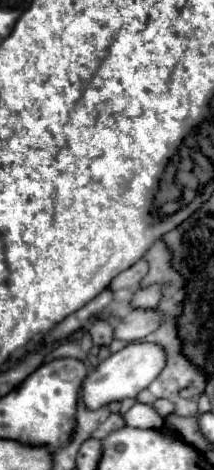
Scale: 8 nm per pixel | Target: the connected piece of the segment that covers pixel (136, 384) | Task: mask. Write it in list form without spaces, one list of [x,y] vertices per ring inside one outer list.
[[[131,343],[125,349],[109,355],[105,361],[101,361],[93,373],[89,373],[85,377],[85,381],[81,383],[79,395],[81,401],[87,409],[95,411],[101,409],[109,403],[115,401],[123,401],[123,399],[137,399],[137,395],[149,387],[149,383],[161,373],[165,365],[165,355],[161,351],[159,345],[153,343]]]

